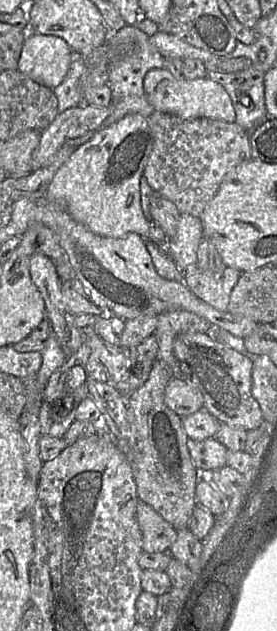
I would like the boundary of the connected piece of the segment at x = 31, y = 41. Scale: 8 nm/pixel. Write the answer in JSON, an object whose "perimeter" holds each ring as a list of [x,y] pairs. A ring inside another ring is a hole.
{"perimeter":[[[28,32],[25,34],[17,70],[53,89],[64,81],[74,57],[73,50],[63,39]]]}

